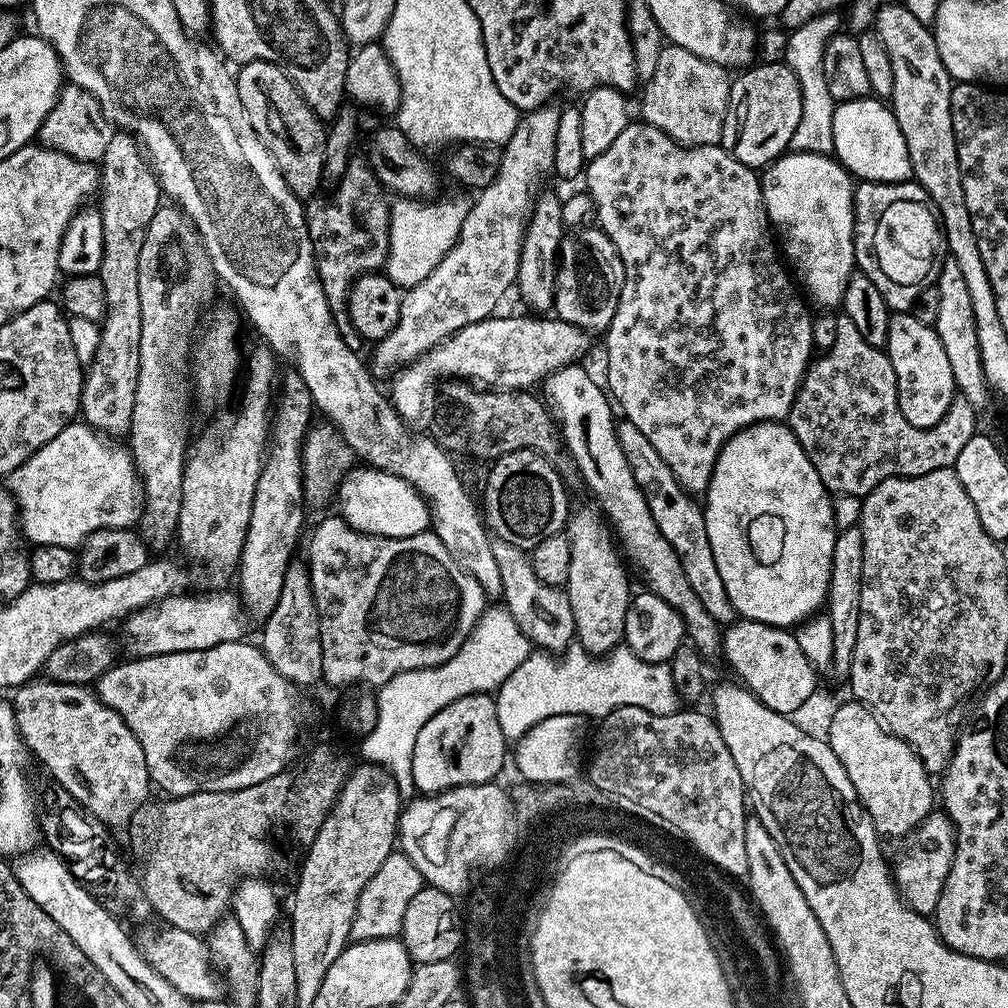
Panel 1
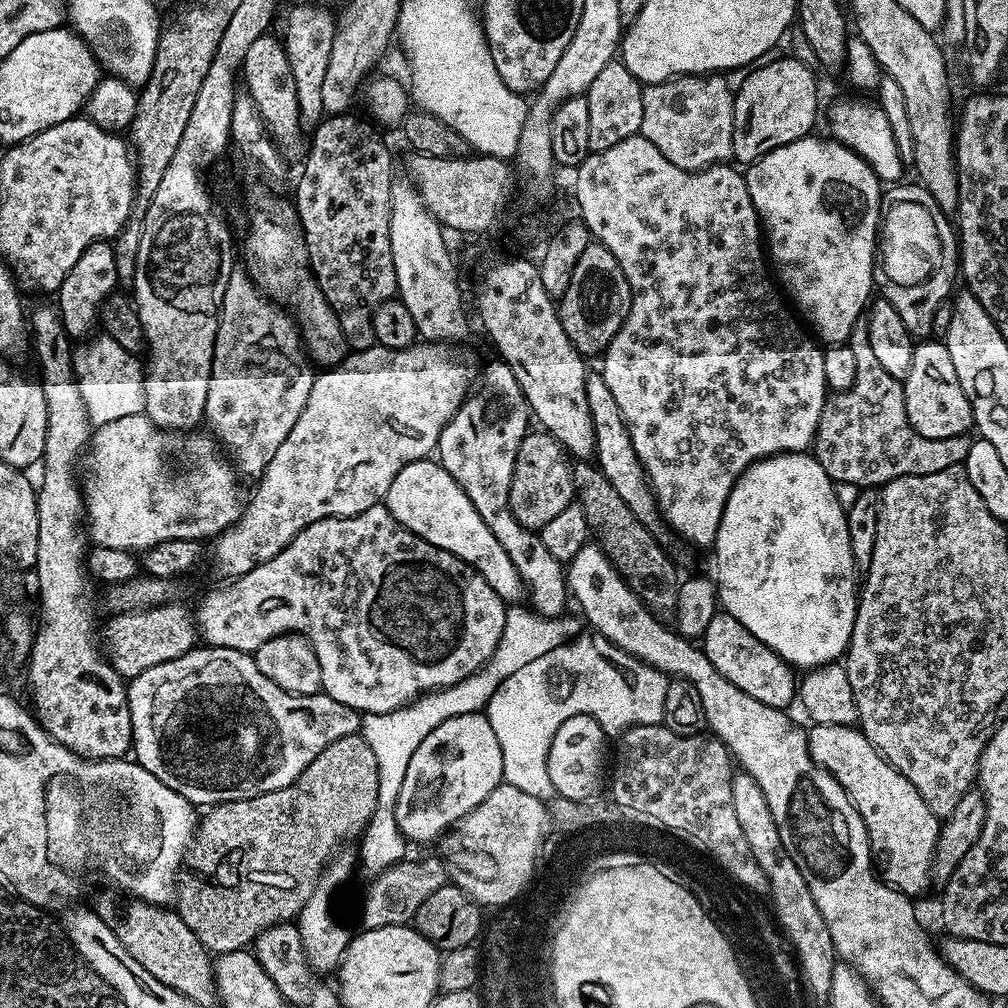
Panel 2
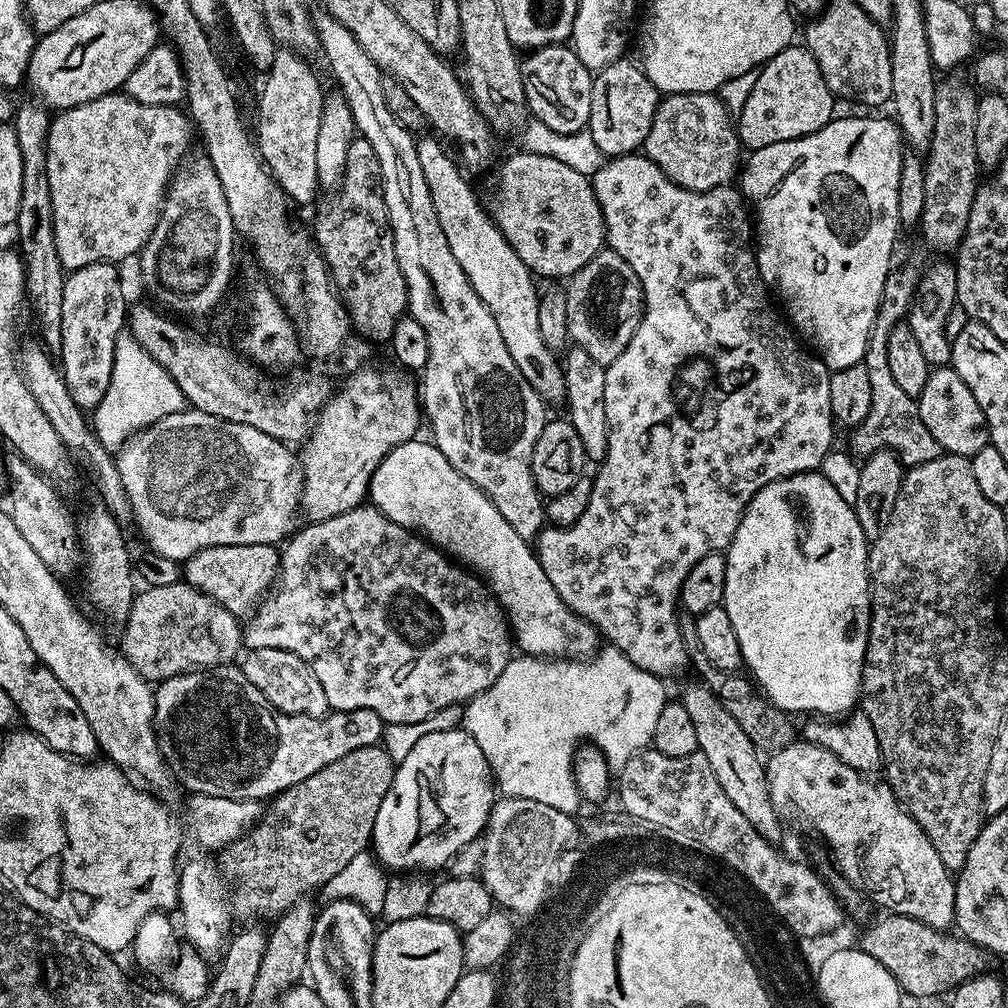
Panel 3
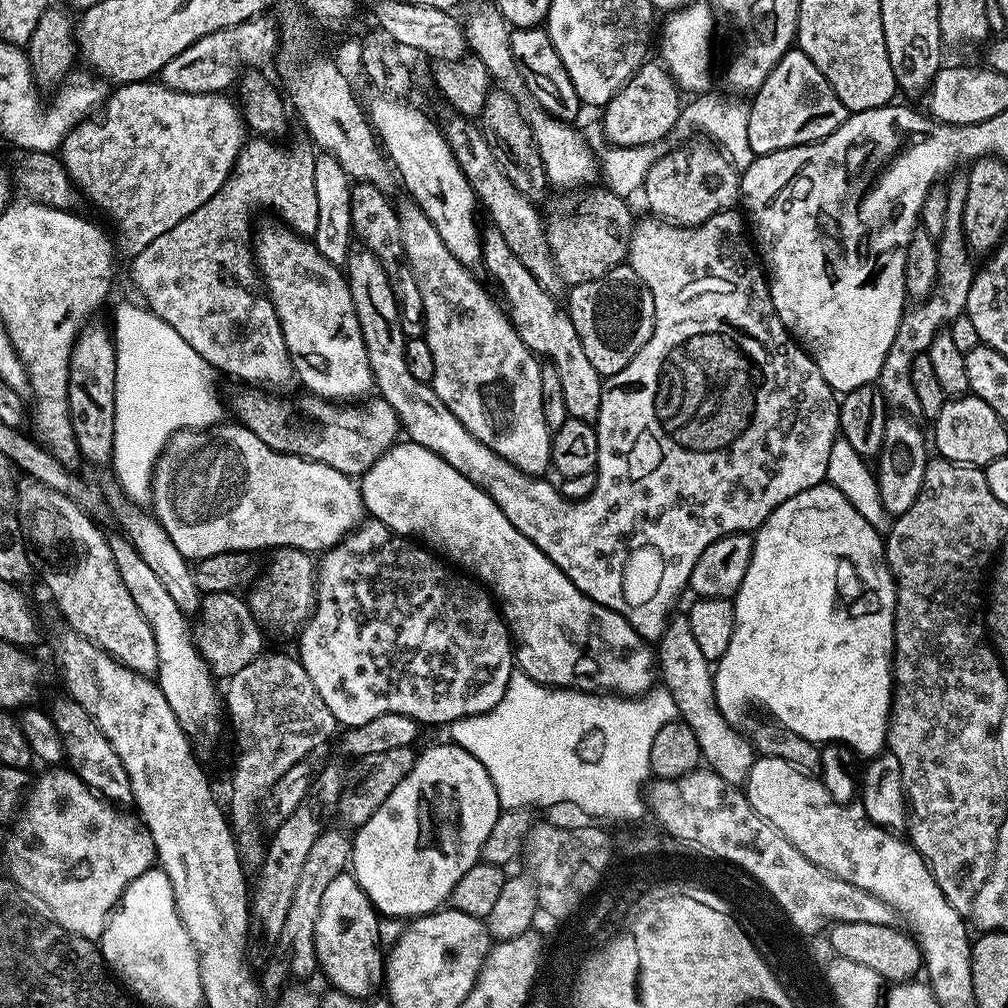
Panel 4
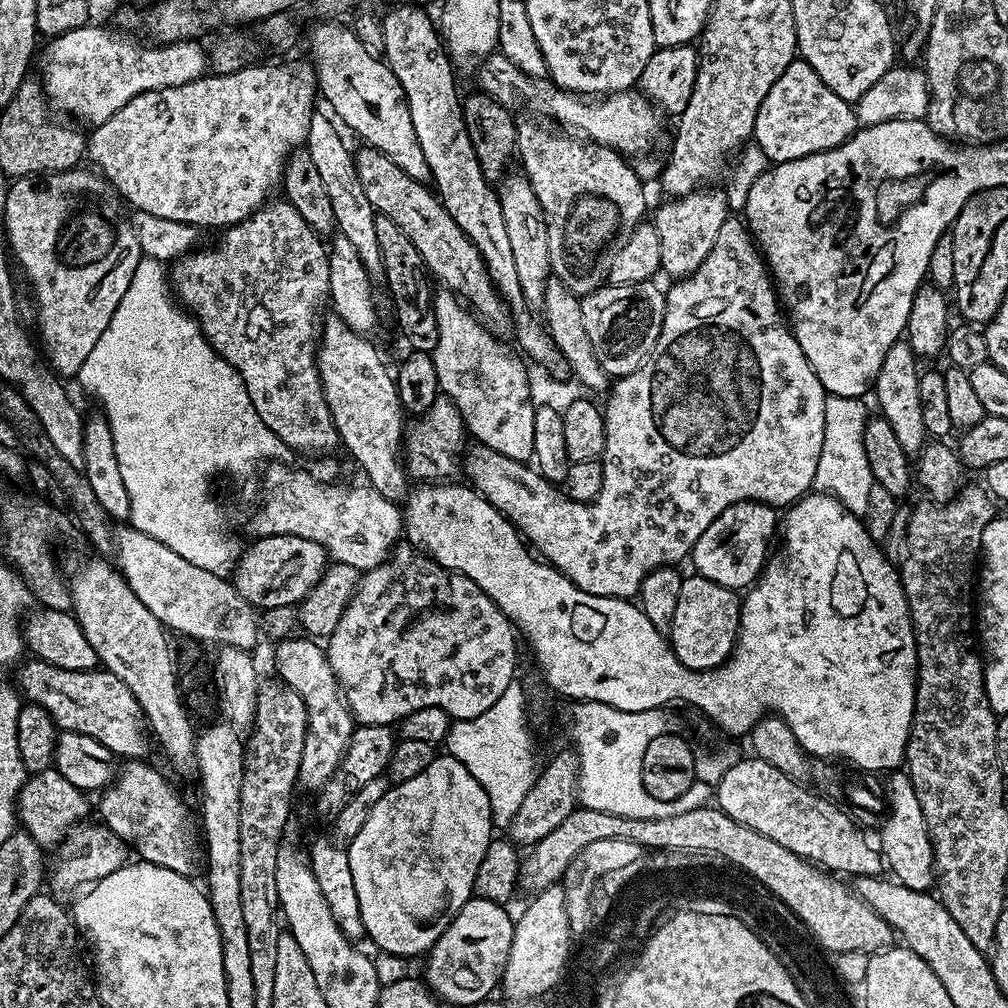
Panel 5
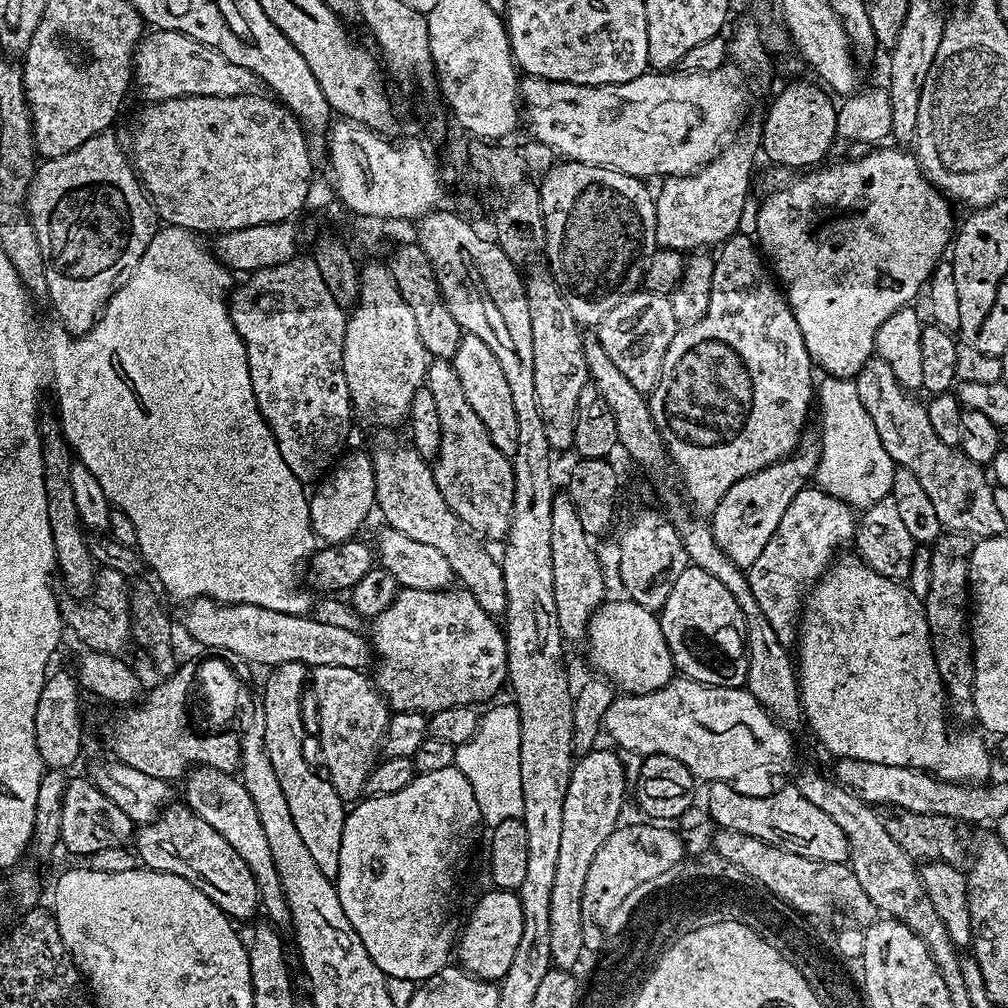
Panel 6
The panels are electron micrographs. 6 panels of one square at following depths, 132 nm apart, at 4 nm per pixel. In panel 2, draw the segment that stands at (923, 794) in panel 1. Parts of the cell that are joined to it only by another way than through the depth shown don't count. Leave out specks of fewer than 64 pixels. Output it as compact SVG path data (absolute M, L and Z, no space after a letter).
M812 724L807 729L808 749L819 768L824 768L840 783L850 802L858 810L862 822L868 831L868 840L872 844L872 863L874 871L885 884L897 888L905 896L919 898L928 888L930 873L936 855L936 839L940 833L941 817L933 814L922 802L922 794L882 758L882 754L866 738L859 727L851 724Z

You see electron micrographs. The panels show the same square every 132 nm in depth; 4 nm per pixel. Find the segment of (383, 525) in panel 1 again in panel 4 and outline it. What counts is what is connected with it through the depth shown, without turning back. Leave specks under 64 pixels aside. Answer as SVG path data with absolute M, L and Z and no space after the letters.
M397 442L387 452L382 454L382 458L378 458L378 462L374 462L374 466L370 466L370 470L366 470L363 476L359 477L358 483L360 486L360 497L364 503L364 511L371 519L381 520L388 529L392 532L397 532L400 536L415 538L421 545L431 549L433 553L443 554L453 565L461 564L461 566L456 566L463 569L465 573L475 577L491 593L495 603L498 605L500 615L504 617L504 622L508 625L514 645L514 660L518 665L519 671L524 672L530 678L534 678L540 684L551 684L553 688L577 688L580 692L640 696L653 687L653 645L641 638L634 628L630 626L630 622L626 622L626 618L622 618L622 614L618 614L614 610L610 610L606 606L602 606L598 602L586 598L586 594L582 594L582 590L578 590L578 586L574 586L574 582L570 582L570 578L566 578L566 574L562 574L562 570L558 570L558 566L554 566L554 562L550 562L550 558L546 558L546 554L542 554L542 550L538 550L538 546L534 546L534 542L530 542L530 538L526 538L512 525L510 518L506 518L506 514L502 514L499 506L481 488L474 486L474 482L470 482L470 478L458 474L458 470L454 470L454 466L450 466L450 462L446 462L438 454L426 450L426 446L418 446L411 442Z

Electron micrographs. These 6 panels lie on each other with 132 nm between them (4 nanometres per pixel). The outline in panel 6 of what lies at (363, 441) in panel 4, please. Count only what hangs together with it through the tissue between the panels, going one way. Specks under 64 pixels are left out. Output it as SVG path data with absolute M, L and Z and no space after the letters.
M441 363L439 368L442 446L432 470L438 490L442 490L442 498L446 498L450 510L454 510L458 519L463 520L473 533L503 541L508 534L514 506L512 461L505 452L498 450L498 446L494 446L490 434L486 434L486 426L482 426L482 418L478 418L470 402L466 402L462 382L458 382L458 374L451 363Z

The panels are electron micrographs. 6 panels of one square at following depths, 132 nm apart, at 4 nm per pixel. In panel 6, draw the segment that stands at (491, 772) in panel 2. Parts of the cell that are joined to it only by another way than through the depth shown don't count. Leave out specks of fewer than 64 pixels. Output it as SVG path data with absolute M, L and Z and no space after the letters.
M456 767L446 770L430 770L416 774L411 782L403 786L397 793L386 793L384 795L369 795L361 799L355 805L356 808L347 813L342 826L342 850L338 850L338 874L334 878L336 893L342 902L342 910L346 910L346 918L350 918L350 926L362 938L362 946L366 946L366 954L378 966L378 970L385 977L412 979L415 982L428 980L438 970L449 967L448 955L453 955L454 945L458 940L458 920L456 924L456 879L464 872L464 859L468 851L476 844L476 827L481 827L480 811L478 810L478 798L474 798L474 790L470 782L466 782L466 774Z

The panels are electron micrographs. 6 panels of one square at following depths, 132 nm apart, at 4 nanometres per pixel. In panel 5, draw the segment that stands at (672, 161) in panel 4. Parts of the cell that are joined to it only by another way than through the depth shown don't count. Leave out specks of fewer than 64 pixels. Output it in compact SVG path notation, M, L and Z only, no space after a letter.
M716 186L697 188L696 191L665 199L665 204L656 212L654 223L658 230L658 238L662 241L662 262L660 267L663 275L671 278L693 276L706 262L706 254L714 250L714 242L718 238L718 230L722 230L722 222L730 219L728 197Z

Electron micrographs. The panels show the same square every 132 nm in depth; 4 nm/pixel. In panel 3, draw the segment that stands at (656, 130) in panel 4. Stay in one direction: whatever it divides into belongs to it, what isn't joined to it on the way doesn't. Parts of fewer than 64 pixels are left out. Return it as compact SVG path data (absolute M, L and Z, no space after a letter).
M628 58L615 60L595 73L586 131L594 138L594 146L598 146L601 157L626 156L643 149L661 99L662 93L651 84L640 64L631 64Z

